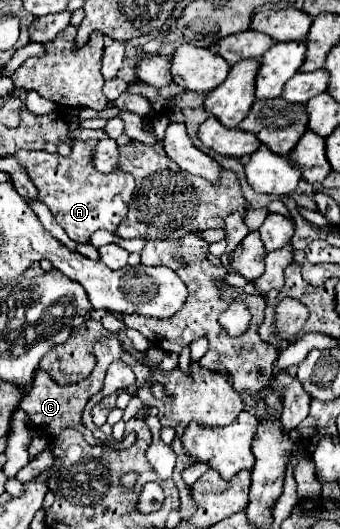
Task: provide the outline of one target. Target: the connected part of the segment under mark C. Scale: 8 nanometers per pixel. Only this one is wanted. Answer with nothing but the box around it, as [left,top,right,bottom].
[21,338,121,444]

